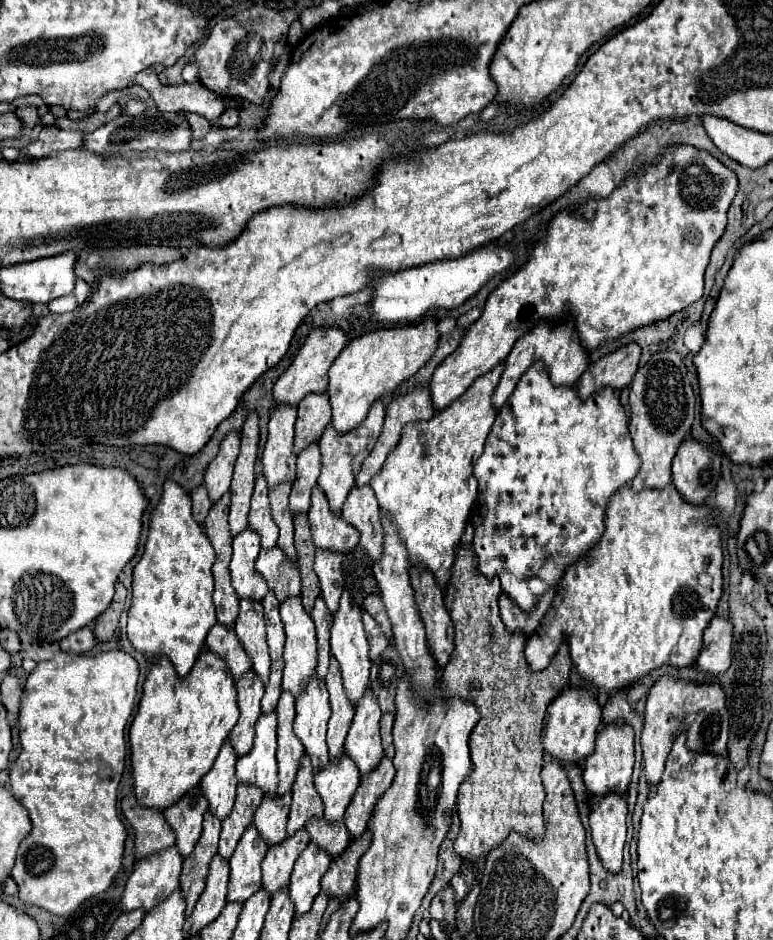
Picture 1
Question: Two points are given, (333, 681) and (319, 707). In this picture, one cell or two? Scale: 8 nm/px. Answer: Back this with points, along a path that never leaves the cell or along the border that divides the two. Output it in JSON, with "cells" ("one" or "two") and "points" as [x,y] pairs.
{"cells":"two","points":[[325,679],[325,683],[329,692],[329,701],[331,706],[330,721],[327,725],[327,745],[329,748],[329,757],[331,759]]}

